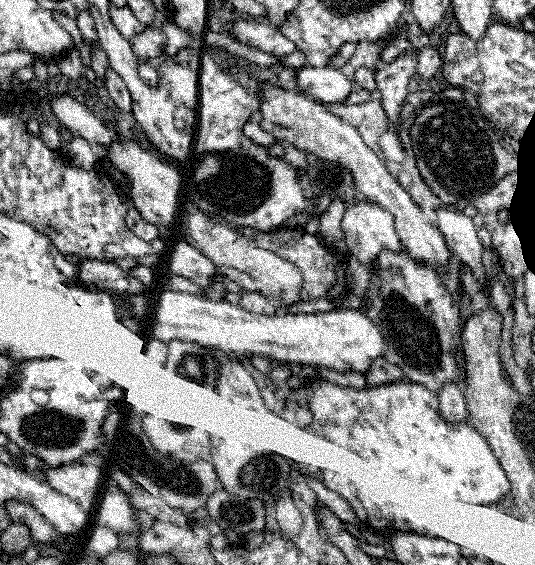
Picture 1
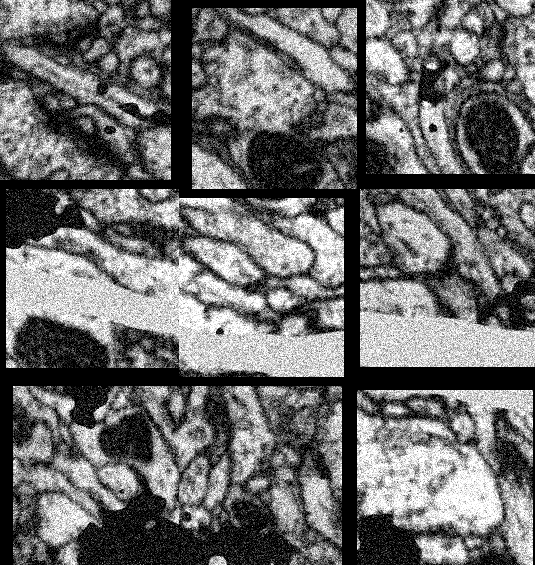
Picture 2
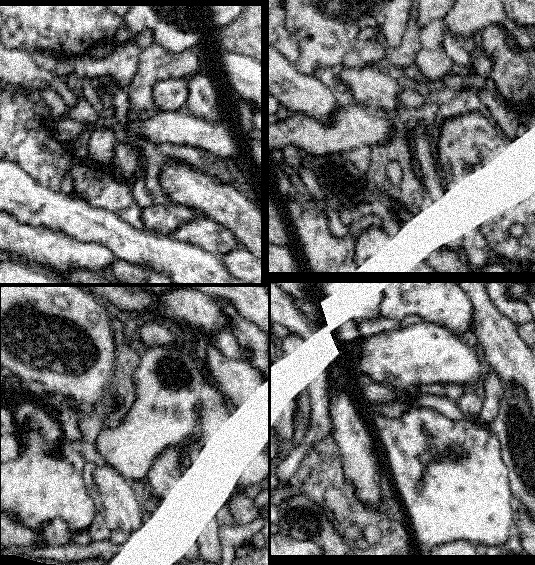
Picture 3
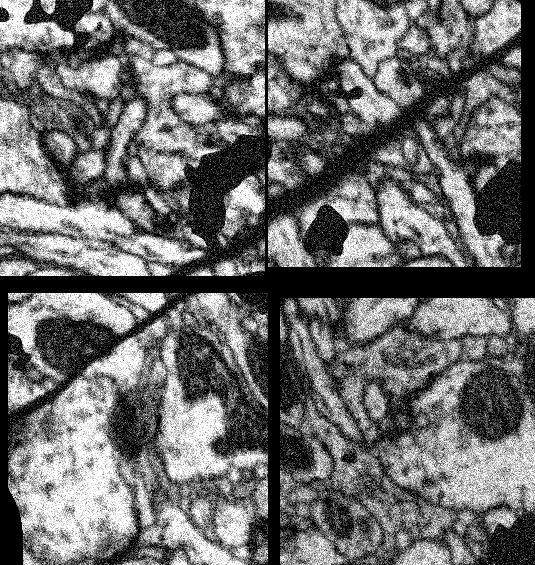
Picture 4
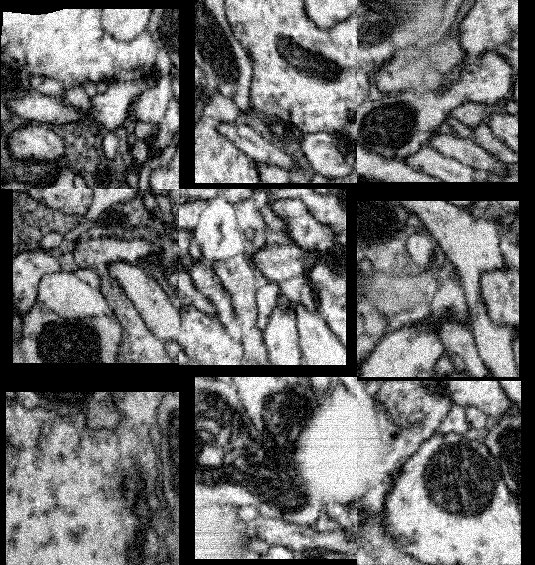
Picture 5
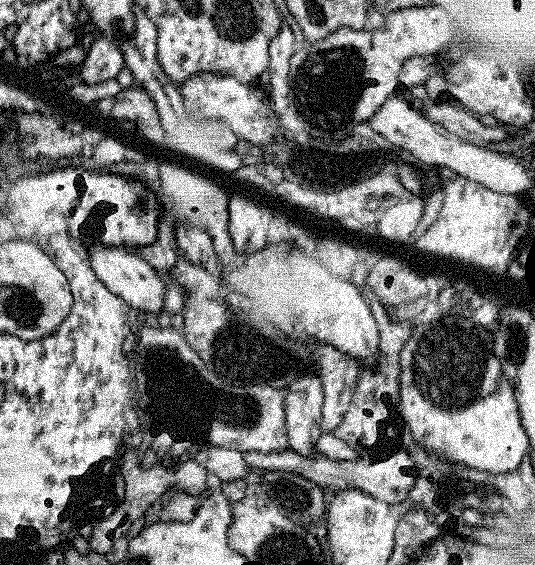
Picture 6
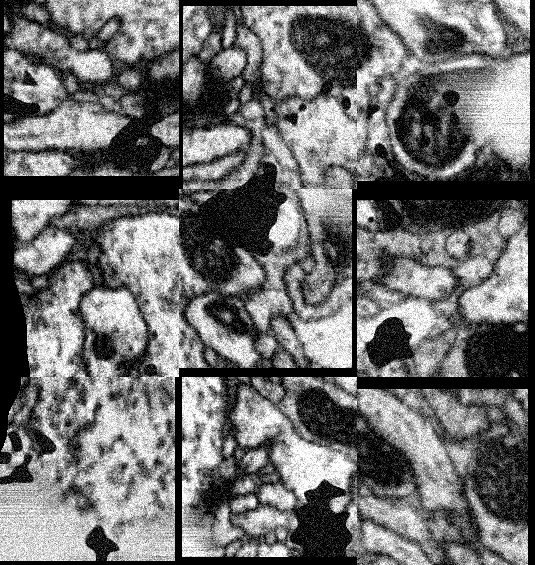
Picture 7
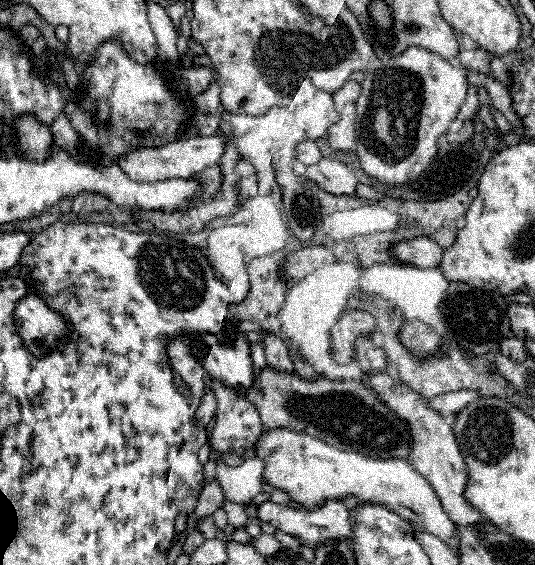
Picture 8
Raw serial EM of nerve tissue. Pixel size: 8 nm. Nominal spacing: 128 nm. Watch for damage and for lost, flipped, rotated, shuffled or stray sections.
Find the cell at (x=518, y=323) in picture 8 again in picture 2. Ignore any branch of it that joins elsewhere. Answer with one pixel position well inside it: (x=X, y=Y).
(x=418, y=247)

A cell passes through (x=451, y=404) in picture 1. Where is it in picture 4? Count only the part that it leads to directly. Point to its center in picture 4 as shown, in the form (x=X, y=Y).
(x=498, y=348)

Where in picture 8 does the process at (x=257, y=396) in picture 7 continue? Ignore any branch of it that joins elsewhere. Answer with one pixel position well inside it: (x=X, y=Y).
(x=306, y=468)

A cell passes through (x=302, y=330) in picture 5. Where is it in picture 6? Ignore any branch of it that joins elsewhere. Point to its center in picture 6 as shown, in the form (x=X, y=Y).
(x=332, y=309)

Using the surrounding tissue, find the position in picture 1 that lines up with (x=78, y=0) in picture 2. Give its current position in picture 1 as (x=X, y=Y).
(x=63, y=21)

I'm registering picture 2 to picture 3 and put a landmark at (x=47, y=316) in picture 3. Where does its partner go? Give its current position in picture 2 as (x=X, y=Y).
(x=58, y=325)

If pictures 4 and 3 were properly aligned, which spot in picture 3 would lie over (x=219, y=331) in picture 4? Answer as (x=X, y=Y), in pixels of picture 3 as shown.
(x=205, y=347)

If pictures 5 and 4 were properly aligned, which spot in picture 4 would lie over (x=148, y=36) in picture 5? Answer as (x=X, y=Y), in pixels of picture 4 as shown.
(x=114, y=9)

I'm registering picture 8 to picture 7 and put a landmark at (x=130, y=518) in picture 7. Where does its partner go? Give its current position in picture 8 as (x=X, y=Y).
(x=90, y=541)

